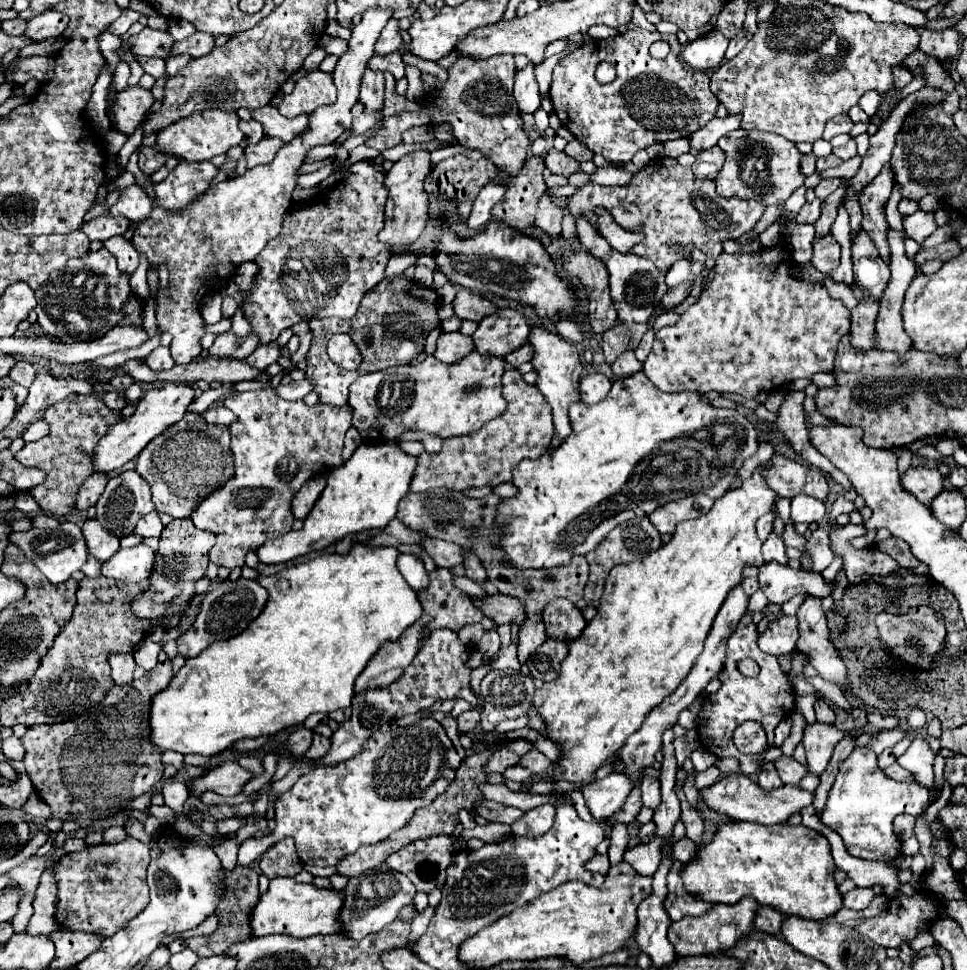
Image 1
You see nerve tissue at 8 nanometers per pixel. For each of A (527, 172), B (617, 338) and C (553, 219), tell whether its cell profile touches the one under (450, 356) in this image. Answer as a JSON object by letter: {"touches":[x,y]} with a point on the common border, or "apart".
{"A":"apart","B":"apart","C":"apart"}

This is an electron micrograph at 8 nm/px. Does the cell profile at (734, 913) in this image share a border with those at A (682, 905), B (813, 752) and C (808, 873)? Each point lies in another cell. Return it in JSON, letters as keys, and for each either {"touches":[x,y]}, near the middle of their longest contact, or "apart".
{"A":{"touches":[693,915]},"B":"apart","C":{"touches":[738,901]}}

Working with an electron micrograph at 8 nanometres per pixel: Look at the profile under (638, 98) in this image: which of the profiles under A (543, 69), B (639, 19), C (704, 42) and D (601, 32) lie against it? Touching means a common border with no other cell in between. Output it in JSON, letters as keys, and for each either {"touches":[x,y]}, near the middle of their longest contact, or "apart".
{"A":{"touches":[556,65]},"B":{"touches":[643,28]},"C":{"touches":[689,64]},"D":{"touches":[605,39]}}

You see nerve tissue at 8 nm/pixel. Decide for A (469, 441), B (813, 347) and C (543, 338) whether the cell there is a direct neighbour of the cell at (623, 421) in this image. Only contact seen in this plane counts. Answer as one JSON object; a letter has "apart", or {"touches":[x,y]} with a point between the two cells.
{"A":{"touches":[525,458]},"B":{"touches":[664,391]},"C":{"touches":[569,422]}}

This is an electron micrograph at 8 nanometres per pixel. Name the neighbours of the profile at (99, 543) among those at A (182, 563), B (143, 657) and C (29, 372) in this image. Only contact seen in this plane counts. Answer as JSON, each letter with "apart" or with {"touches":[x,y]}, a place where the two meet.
{"A":"apart","B":"apart","C":"apart"}

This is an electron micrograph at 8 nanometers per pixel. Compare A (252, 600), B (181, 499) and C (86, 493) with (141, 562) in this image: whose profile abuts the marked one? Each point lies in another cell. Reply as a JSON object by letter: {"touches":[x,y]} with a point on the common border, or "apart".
{"A":"apart","B":"apart","C":"apart"}

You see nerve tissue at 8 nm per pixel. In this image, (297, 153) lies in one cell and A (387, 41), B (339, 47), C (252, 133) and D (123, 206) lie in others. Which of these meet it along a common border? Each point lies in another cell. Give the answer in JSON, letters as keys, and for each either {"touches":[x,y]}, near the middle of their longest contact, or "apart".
{"A":{"touches":[379,34]},"B":{"touches":[347,49]},"C":"apart","D":{"touches":[146,217]}}

